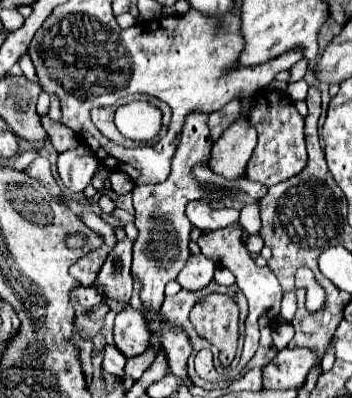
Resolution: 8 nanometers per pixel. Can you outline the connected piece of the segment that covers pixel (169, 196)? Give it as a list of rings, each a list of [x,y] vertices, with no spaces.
[[[191,112],[185,118],[181,142],[173,156],[171,174],[169,180],[157,184],[157,186],[135,186],[133,188],[133,206],[135,206],[135,226],[139,230],[137,240],[133,242],[133,276],[141,282],[139,298],[143,304],[143,312],[159,312],[161,300],[165,300],[165,286],[167,282],[175,280],[177,274],[187,264],[191,252],[191,228],[193,224],[185,216],[185,206],[191,200],[197,200],[199,196],[205,196],[205,188],[197,184],[191,176],[191,168],[197,162],[207,162],[211,152],[211,136],[207,128],[207,114],[195,114]]]

